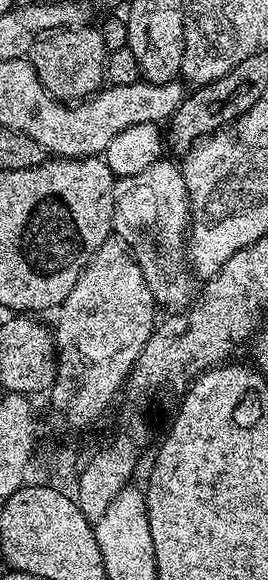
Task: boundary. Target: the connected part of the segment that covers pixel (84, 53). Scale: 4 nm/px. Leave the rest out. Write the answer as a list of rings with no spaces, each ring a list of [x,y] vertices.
[[[99,27],[63,28],[61,32],[50,32],[34,42],[30,63],[38,78],[54,99],[61,102],[83,102],[96,95],[105,83],[104,62],[106,49]]]

